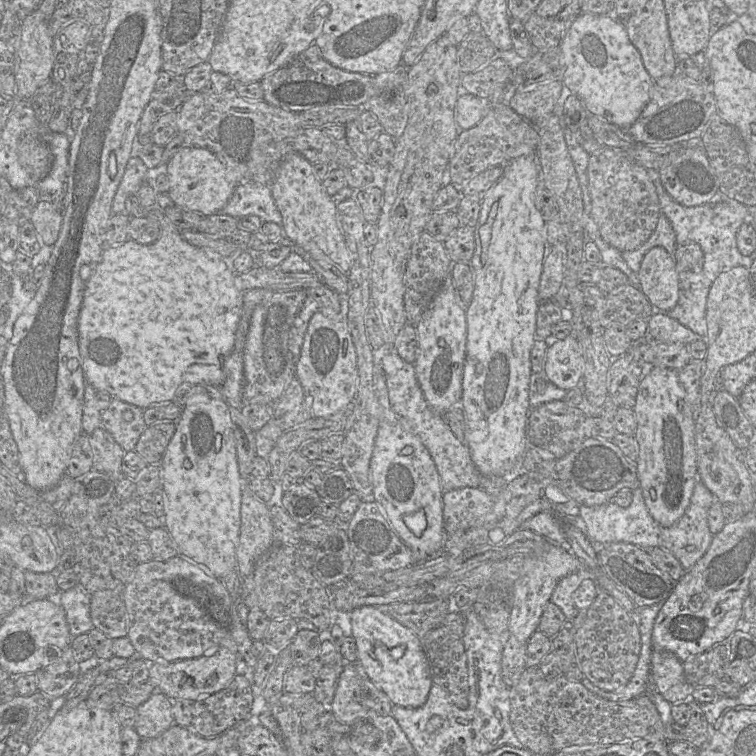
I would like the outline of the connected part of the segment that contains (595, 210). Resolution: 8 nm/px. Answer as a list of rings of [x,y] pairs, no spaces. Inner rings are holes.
[[[604,148],[602,152],[590,155],[588,182],[593,219],[604,241],[623,252],[635,250],[649,239],[656,229],[662,213],[656,187],[651,181],[646,168],[637,164],[625,151]]]

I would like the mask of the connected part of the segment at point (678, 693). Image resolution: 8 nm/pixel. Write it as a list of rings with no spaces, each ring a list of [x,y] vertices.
[[[653,650],[651,686],[670,703],[688,701],[694,689],[685,679],[683,662],[666,650]]]

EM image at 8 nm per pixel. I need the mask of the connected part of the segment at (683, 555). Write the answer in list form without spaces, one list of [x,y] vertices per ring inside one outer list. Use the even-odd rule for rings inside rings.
[[[697,480],[690,499],[689,506],[682,517],[670,527],[661,526],[649,513],[642,495],[642,490],[632,490],[632,501],[627,507],[620,507],[614,501],[598,506],[579,506],[579,516],[563,517],[580,529],[585,529],[593,543],[604,545],[614,542],[628,542],[645,550],[653,547],[663,548],[672,553],[683,569],[689,571],[704,551],[709,548],[713,534],[707,524],[708,511],[715,497],[706,486]],[[693,546],[692,552],[686,549]]]

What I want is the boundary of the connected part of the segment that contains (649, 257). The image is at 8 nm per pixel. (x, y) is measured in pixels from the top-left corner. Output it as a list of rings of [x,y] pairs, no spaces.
[[[653,247],[644,256],[638,272],[640,290],[661,312],[672,310],[679,298],[676,263],[663,247]]]

